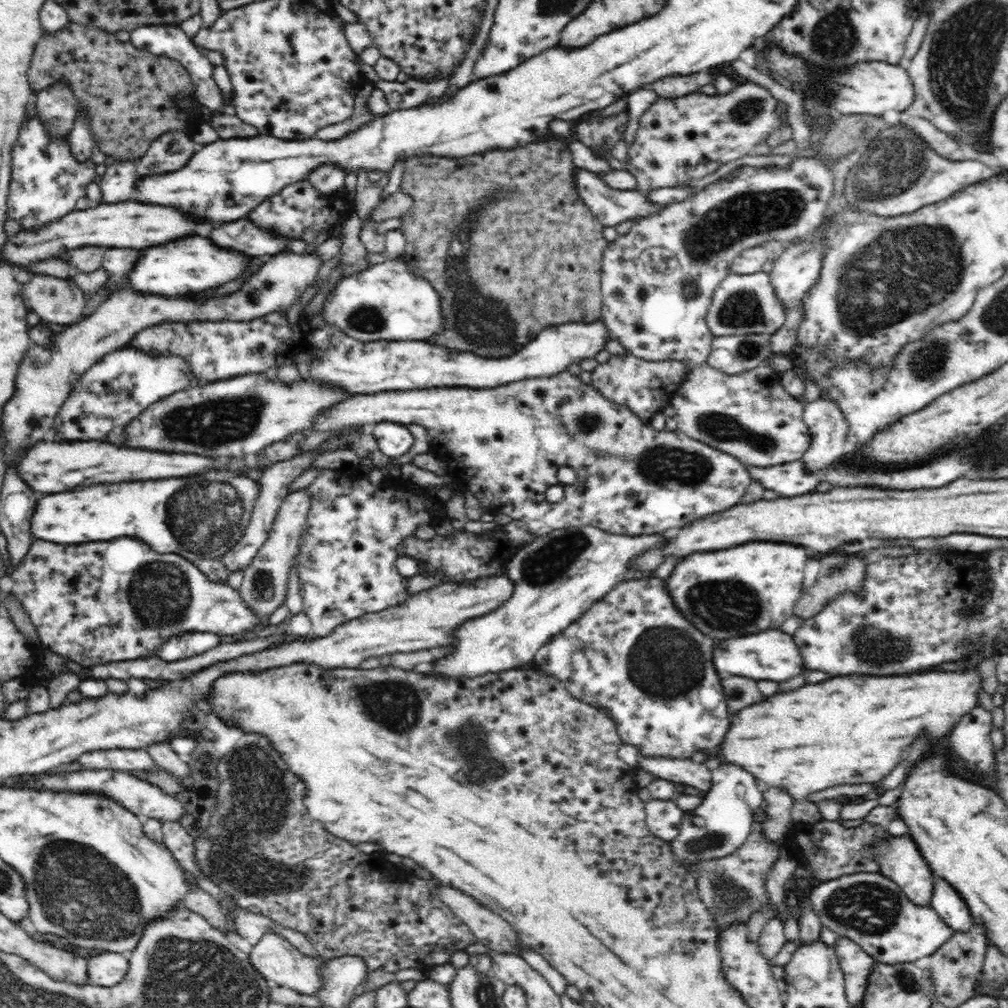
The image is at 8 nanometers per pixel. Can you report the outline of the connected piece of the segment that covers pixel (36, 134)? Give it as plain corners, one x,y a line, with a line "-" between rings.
37,115
24,117
20,134
12,148
12,177
9,182
8,211
22,229
39,229
76,210
76,202
86,197
86,186
96,178
94,162
79,162
72,155
69,138
51,138

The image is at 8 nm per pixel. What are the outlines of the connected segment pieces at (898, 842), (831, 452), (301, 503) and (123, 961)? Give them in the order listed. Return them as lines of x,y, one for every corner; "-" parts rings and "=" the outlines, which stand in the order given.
907,835
890,836
888,840
880,840
878,844
872,846
874,859
878,861
880,870
885,877
893,880
906,894
906,897
916,906
931,906
932,890
934,890
934,880
936,876
919,853
916,843
=
820,396
804,405
803,421
808,427
811,441
805,453
802,454
801,461
804,463
805,469
813,473
816,470
822,470
822,468
837,464
847,457
848,423
846,417
840,411
839,405
830,397
=
306,487
288,493
281,502
268,538
252,562
244,569
243,580
239,588
240,595
246,601
246,605
250,606
250,609
259,616
262,624
266,623
278,607
285,604
288,572
296,564
298,544
300,544
308,512
310,512
310,493
306,491
=
104,951
87,960
89,983
96,986
114,986
124,978
128,972
128,967
127,954

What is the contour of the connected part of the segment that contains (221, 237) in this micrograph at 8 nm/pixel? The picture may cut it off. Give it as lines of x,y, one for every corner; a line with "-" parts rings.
247,218
228,221
213,228
208,237
216,246
242,252
246,256
266,259
288,249
290,240
273,236

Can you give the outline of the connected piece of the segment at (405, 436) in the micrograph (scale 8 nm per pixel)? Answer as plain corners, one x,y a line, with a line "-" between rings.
379,422
372,424
369,430
375,436
379,449
390,459
406,454
414,444
408,427
397,422

